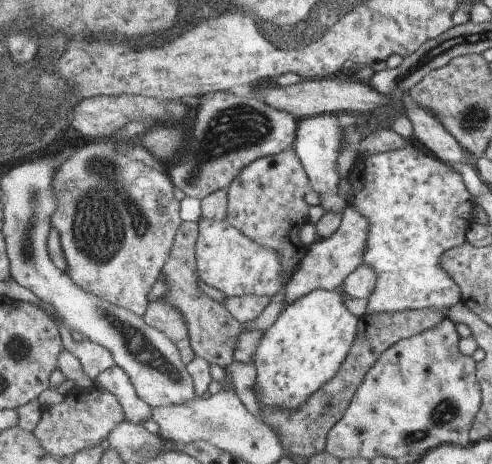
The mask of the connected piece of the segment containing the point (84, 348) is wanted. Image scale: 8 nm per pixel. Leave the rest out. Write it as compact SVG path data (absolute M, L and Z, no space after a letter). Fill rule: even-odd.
M46 312L60 328L60 333L62 334L62 341L64 342L64 347L70 349L71 351L77 352L80 357L80 362L83 367L83 372L88 378L91 378L92 381L95 378L98 378L102 372L106 372L110 368L117 366L112 352L108 348L98 344L98 342L92 342L92 340L84 339L80 342L76 342L70 334L70 330L54 318L53 314Z

